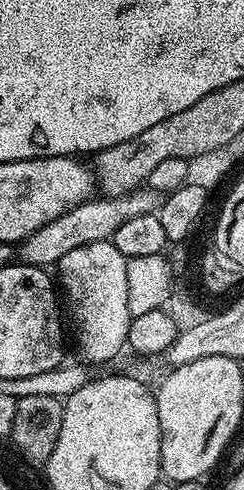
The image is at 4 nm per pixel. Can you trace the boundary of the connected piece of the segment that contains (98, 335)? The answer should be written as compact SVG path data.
M96 241L92 245L72 249L72 253L64 253L56 265L56 279L65 306L66 303L70 306L70 315L74 318L78 351L83 355L79 356L87 364L106 363L109 359L116 358L126 347L131 320L126 265L127 259L120 253L120 249L116 249L113 241Z

